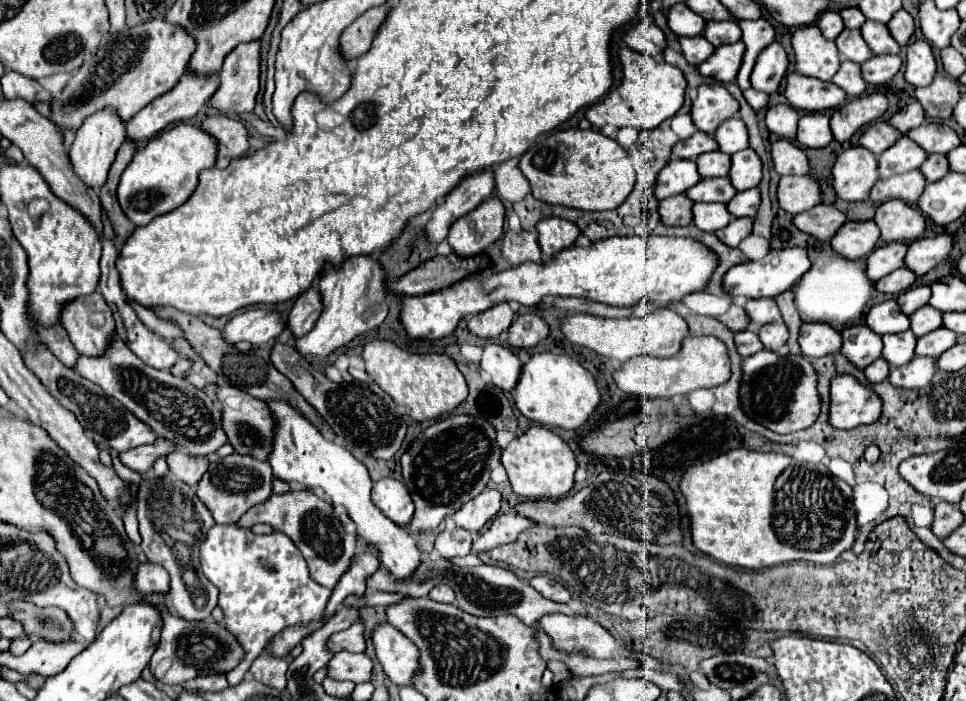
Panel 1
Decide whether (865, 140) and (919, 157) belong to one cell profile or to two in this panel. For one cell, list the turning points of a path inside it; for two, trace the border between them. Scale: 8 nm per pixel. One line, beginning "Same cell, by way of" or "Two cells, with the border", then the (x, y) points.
Two cells, with the border (878, 156), (894, 145), (900, 137), (903, 137), (903, 134)

